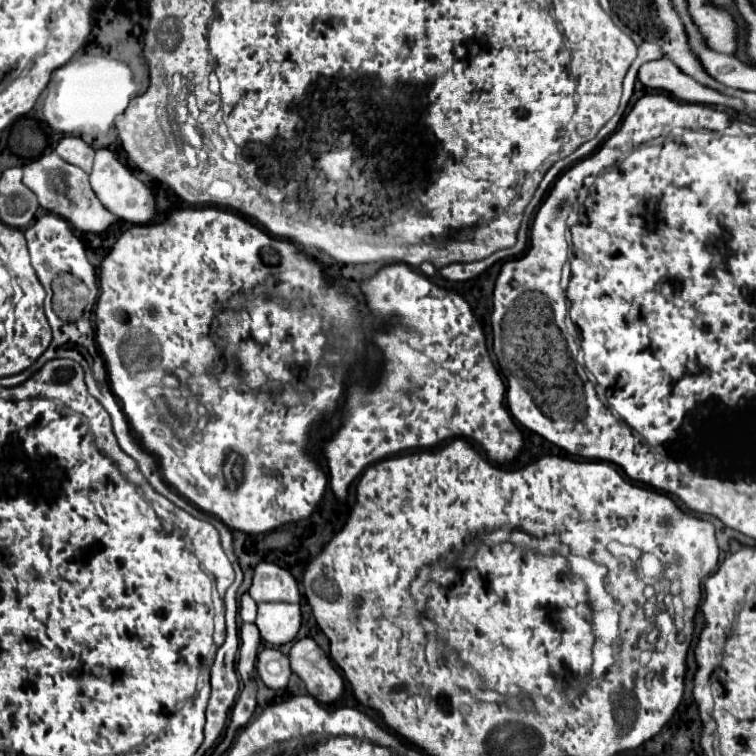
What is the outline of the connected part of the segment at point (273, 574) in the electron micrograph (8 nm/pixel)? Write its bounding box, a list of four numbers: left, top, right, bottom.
[249,563,299,603]

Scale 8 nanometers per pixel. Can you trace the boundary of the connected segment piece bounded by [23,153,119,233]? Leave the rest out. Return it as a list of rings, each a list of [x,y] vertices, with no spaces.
[[[45,153],[29,163],[23,165],[23,183],[39,197],[39,205],[47,211],[53,211],[57,215],[61,215],[63,219],[67,219],[75,229],[87,233],[87,231],[95,231],[101,233],[105,231],[111,223],[119,221],[119,217],[115,217],[113,213],[109,213],[101,201],[97,199],[97,195],[93,193],[91,185],[89,185],[89,175],[79,169],[77,165],[67,163],[65,159],[57,157],[57,153]]]

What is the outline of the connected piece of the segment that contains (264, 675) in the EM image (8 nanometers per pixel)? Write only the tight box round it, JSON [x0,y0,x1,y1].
[257,649,291,689]

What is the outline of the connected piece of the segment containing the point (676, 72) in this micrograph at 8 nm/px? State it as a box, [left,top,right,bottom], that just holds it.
[639,59,743,111]

